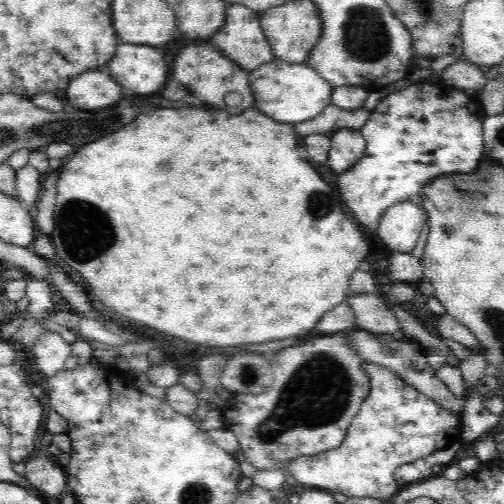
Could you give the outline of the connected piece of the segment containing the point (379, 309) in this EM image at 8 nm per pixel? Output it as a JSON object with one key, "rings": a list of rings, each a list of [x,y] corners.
{"rings":[[[352,294],[346,301],[356,315],[357,329],[364,329],[374,336],[377,333],[394,334],[402,331],[400,321],[378,294]]]}

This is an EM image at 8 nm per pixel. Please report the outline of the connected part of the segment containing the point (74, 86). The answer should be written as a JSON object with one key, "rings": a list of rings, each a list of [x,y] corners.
{"rings":[[[90,70],[68,84],[68,102],[76,108],[102,108],[122,98],[122,88],[108,74],[108,70]]]}

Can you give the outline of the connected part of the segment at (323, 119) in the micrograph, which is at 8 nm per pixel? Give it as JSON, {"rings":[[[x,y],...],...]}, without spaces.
{"rings":[[[328,105],[322,114],[308,122],[293,123],[294,130],[298,136],[310,136],[310,134],[320,134],[324,132],[331,134],[338,129],[359,129],[371,115],[371,111],[364,108],[343,109],[336,105]]]}

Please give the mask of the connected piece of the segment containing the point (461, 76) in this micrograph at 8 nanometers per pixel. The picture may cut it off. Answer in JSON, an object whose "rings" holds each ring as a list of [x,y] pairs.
{"rings":[[[469,61],[454,62],[444,68],[441,79],[448,87],[458,91],[473,89],[479,93],[487,83],[486,76],[478,69],[478,65]]]}

